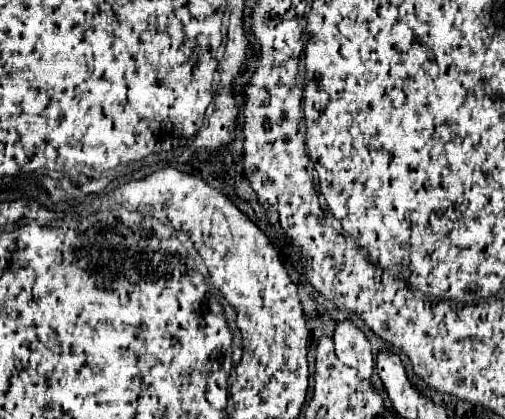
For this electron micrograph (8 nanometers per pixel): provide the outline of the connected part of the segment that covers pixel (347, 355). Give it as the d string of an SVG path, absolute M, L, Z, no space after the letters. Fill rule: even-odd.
M343 320L337 324L333 340L337 358L345 366L359 370L365 376L365 380L369 380L373 372L373 354L367 336L351 320Z

